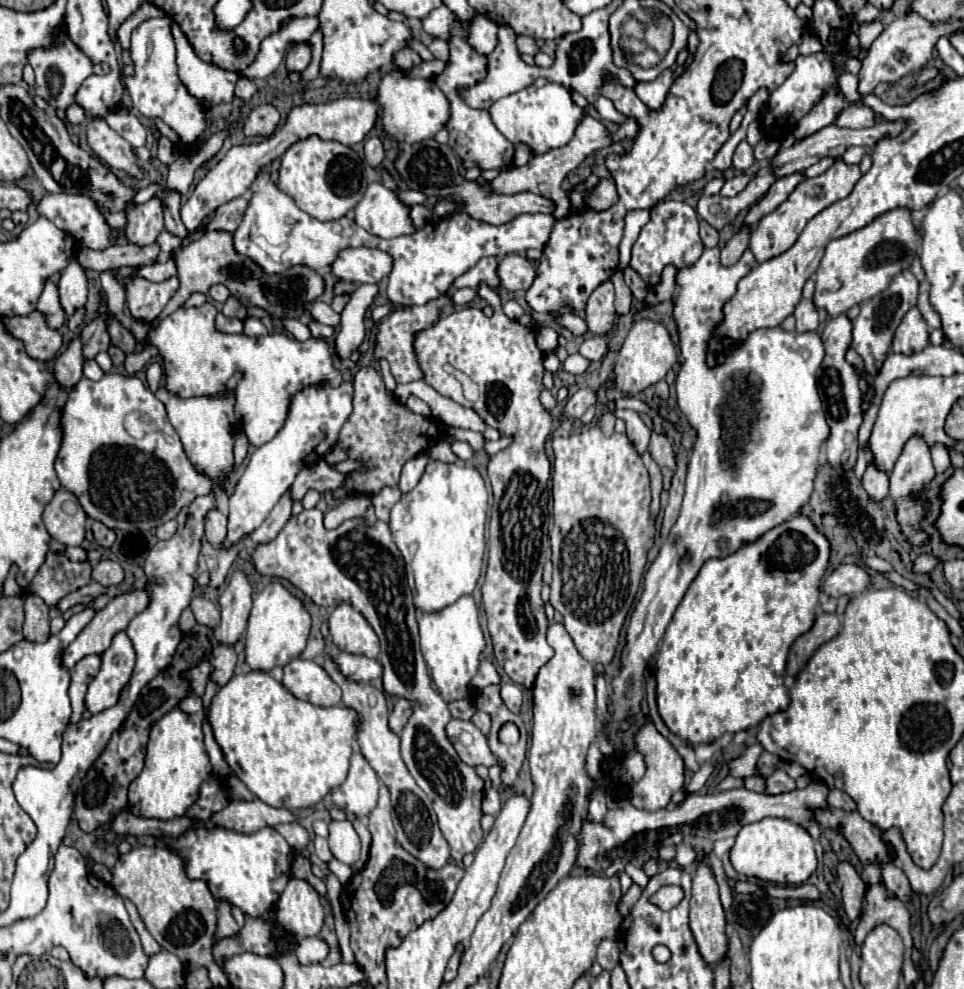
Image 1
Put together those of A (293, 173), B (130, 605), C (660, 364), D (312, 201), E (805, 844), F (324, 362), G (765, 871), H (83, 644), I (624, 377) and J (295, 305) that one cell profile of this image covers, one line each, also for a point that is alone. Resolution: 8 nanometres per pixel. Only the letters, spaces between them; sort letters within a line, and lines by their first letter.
A D
B H
C I
E G
F
J

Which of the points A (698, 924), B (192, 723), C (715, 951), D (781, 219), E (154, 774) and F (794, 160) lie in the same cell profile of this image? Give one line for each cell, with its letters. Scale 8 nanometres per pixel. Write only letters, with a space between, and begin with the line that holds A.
A C
B E
D
F

